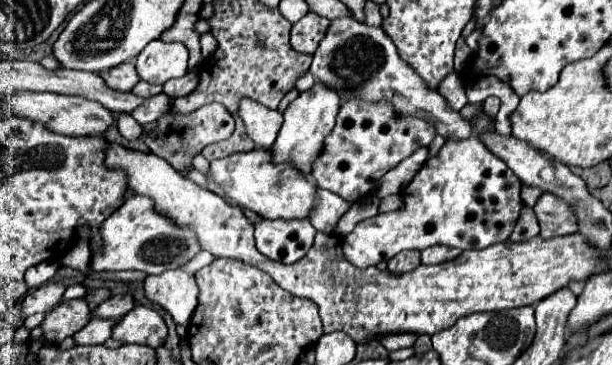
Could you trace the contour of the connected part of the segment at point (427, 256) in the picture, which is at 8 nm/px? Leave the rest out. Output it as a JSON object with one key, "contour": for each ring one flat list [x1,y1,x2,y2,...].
{"contour":[[434,245,434,247,428,247,422,251,422,263,424,265,436,265,436,263,450,261,458,255,460,255,460,249,452,249,446,245]]}

